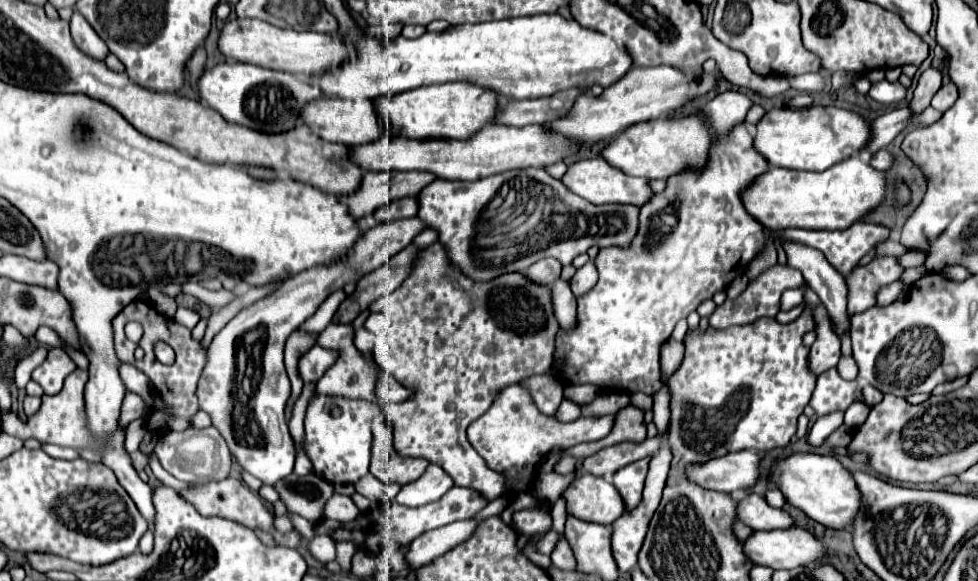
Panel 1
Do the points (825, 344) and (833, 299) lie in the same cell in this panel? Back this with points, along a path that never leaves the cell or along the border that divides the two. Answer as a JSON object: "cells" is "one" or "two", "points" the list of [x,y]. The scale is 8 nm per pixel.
{"cells":"two","points":[[807,285],[820,297],[832,320],[833,330],[841,339]]}

